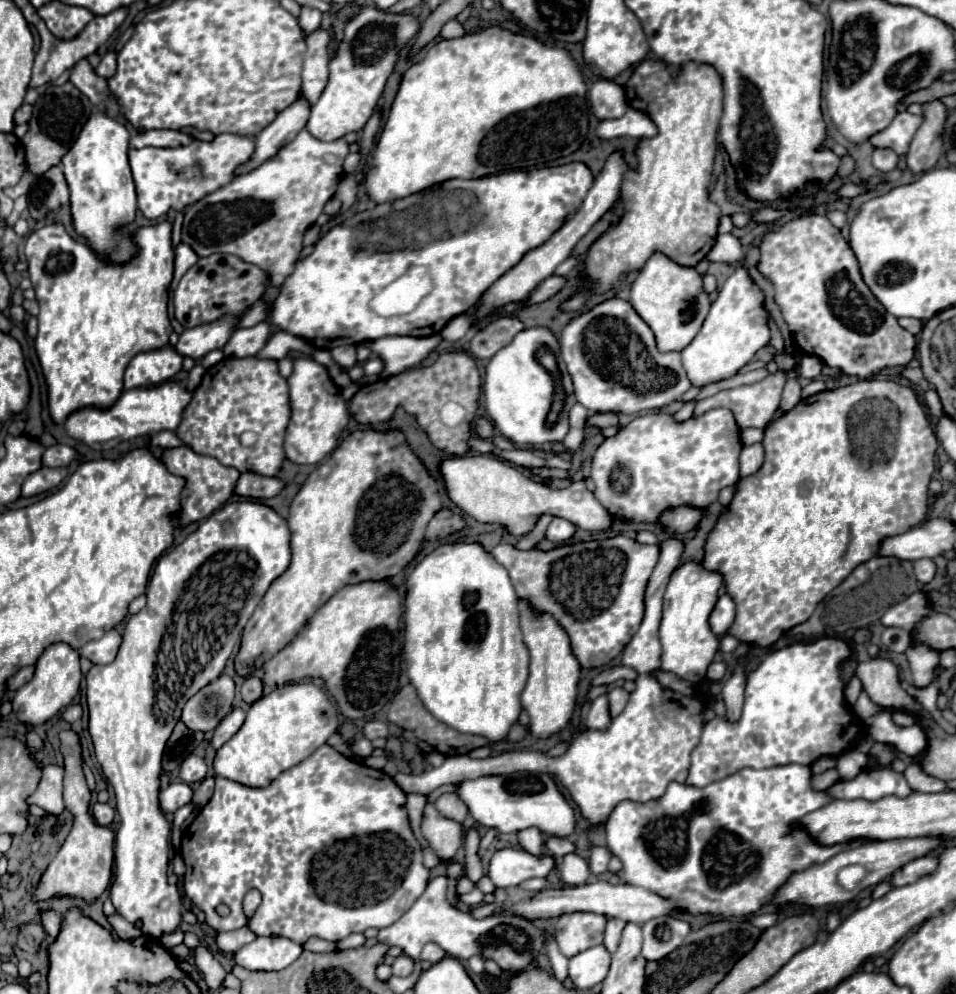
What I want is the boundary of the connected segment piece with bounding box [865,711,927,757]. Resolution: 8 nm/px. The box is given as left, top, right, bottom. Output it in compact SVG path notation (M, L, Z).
M883 711L879 715L873 715L865 721L865 731L879 743L893 745L899 753L905 753L909 757L917 757L919 749L925 749L927 737L919 725L901 727L893 721L889 711Z

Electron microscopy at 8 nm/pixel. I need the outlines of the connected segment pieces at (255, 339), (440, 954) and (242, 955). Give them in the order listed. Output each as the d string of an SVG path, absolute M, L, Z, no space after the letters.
M257 323L251 329L237 329L233 333L233 337L227 341L227 345L223 347L225 357L253 357L257 355L257 351L263 349L263 345L269 339L269 323Z
M427 943L427 945L423 947L419 959L423 959L423 961L431 961L431 963L439 963L445 955L447 955L445 949L437 947L437 943Z
M257 937L255 941L243 945L235 953L235 963L245 969L257 971L281 971L289 967L303 947L285 937Z

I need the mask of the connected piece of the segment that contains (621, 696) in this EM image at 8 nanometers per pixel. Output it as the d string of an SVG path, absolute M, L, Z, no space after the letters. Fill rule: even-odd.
M615 687L607 695L609 695L609 713L611 713L611 717L617 717L623 711L623 707L627 705L629 693L623 687Z

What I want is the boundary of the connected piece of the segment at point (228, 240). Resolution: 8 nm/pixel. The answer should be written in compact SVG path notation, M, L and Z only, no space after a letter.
M303 129L291 143L281 147L275 157L261 163L261 167L237 175L229 185L191 205L183 217L181 243L189 245L199 257L213 253L237 255L269 271L273 277L271 285L281 287L299 259L305 231L317 221L325 203L335 195L347 155L349 145L345 139L325 143Z

